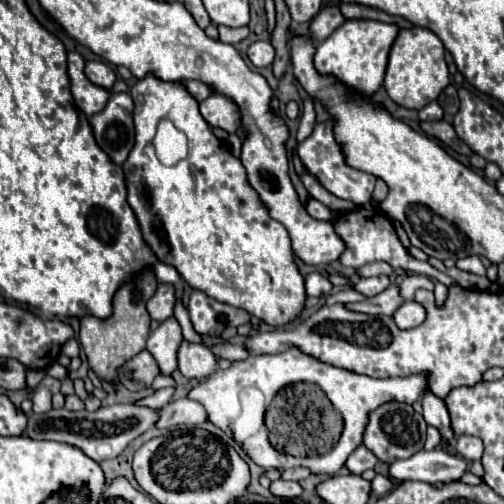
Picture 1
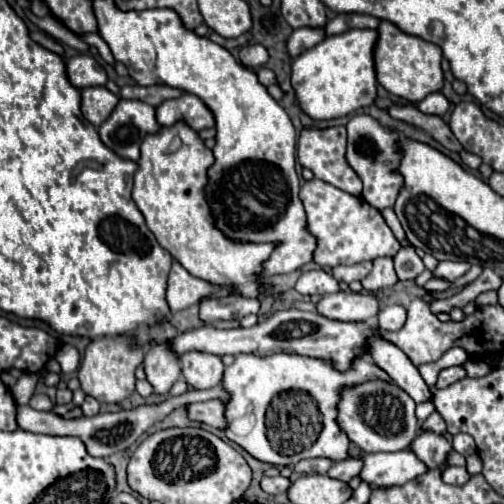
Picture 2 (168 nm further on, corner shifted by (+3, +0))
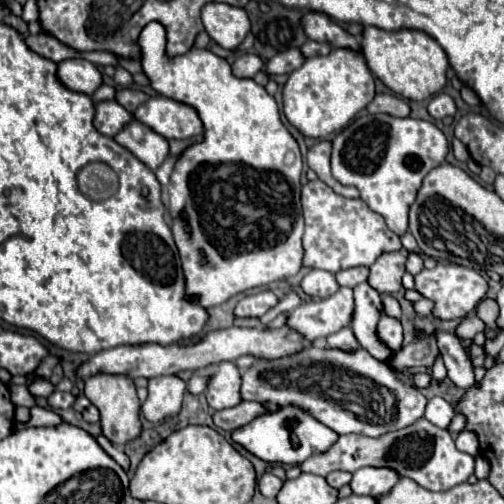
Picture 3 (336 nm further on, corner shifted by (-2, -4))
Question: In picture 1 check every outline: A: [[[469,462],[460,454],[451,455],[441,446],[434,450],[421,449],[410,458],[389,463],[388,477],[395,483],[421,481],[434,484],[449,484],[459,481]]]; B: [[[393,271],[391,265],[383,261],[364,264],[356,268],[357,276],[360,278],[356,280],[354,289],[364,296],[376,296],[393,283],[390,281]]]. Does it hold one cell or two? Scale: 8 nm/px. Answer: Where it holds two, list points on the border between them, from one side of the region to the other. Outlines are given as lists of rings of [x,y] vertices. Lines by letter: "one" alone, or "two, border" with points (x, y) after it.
A: one
B: two, border (389, 277), (381, 273), (360, 278)

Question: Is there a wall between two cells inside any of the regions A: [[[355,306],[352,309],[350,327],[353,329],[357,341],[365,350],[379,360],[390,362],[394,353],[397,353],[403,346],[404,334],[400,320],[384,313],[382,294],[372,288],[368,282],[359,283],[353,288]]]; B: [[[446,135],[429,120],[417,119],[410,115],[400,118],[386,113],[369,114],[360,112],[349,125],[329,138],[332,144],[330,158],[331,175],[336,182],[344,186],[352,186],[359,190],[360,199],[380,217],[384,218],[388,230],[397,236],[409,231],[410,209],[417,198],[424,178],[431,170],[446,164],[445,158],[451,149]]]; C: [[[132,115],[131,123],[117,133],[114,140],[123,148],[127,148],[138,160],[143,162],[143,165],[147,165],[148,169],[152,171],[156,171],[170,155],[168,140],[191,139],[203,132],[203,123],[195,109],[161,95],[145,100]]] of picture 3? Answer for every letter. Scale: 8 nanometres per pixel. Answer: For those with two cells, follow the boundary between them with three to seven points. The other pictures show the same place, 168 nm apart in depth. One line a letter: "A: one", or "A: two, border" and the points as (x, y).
A: two, border (383, 312), (375, 324), (375, 335), (393, 353)
B: one
C: two, border (133, 119), (150, 127), (167, 140)

